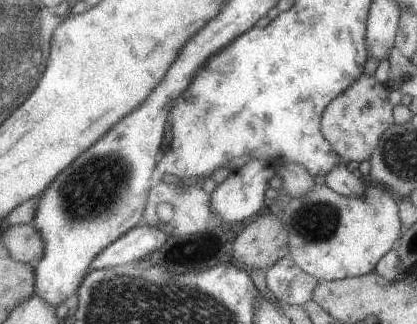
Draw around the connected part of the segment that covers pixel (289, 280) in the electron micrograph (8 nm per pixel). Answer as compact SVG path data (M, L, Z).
M287 258L270 266L265 277L266 287L277 301L298 306L311 299L311 292L318 281L299 271Z

